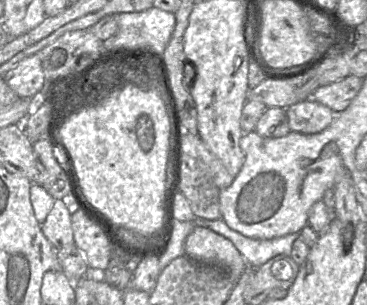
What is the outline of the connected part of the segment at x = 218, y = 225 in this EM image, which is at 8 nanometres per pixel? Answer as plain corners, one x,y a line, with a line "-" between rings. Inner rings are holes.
195,218
193,222
196,226
206,227
231,241
247,264
255,269
278,255
291,256
293,243
300,237
300,233
293,233
273,239
255,239
231,229
222,218

